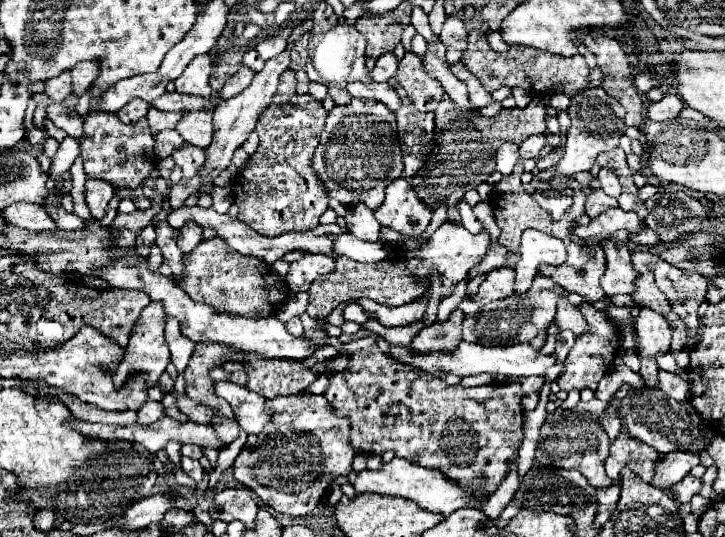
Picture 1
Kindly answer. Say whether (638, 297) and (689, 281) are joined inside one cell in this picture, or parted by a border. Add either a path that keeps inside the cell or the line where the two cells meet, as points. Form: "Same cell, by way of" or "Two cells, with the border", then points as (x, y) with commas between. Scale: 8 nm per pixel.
Two cells, with the border (638, 273), (654, 272), (655, 284), (666, 296), (672, 311)

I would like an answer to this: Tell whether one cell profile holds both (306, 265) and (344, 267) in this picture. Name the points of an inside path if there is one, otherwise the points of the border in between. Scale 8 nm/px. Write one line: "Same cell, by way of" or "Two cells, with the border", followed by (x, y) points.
Two cells, with the border (308, 292), (309, 288), (311, 287), (311, 284), (319, 276), (328, 274), (329, 272), (333, 271), (333, 266), (335, 265), (336, 259)

